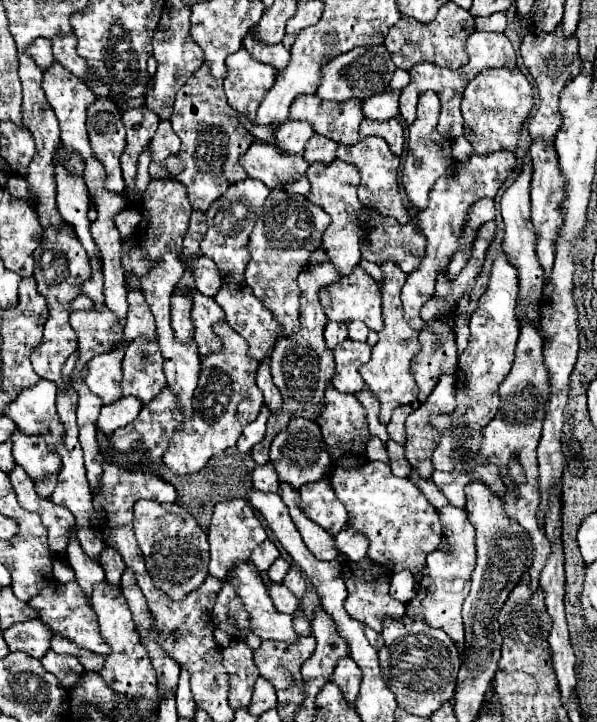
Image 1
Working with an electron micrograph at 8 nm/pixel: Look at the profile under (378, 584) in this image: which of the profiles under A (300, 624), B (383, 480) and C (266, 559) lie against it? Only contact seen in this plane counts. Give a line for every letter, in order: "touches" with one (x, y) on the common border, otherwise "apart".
A: apart
B: touches (379, 564)
C: apart

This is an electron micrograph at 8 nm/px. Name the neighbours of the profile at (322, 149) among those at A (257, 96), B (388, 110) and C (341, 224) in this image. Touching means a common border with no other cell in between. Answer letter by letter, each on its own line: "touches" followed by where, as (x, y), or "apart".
A: apart
B: apart
C: touches (323, 163)

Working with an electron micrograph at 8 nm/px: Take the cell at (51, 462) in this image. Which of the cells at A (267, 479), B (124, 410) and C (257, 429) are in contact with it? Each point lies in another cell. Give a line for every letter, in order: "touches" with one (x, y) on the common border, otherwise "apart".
A: apart
B: apart
C: apart

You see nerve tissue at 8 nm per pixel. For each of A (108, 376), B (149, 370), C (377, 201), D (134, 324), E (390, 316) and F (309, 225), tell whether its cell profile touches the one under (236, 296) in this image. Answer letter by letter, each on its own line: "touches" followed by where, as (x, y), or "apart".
A: apart
B: apart
C: apart
D: apart
E: apart
F: touches (265, 307)

